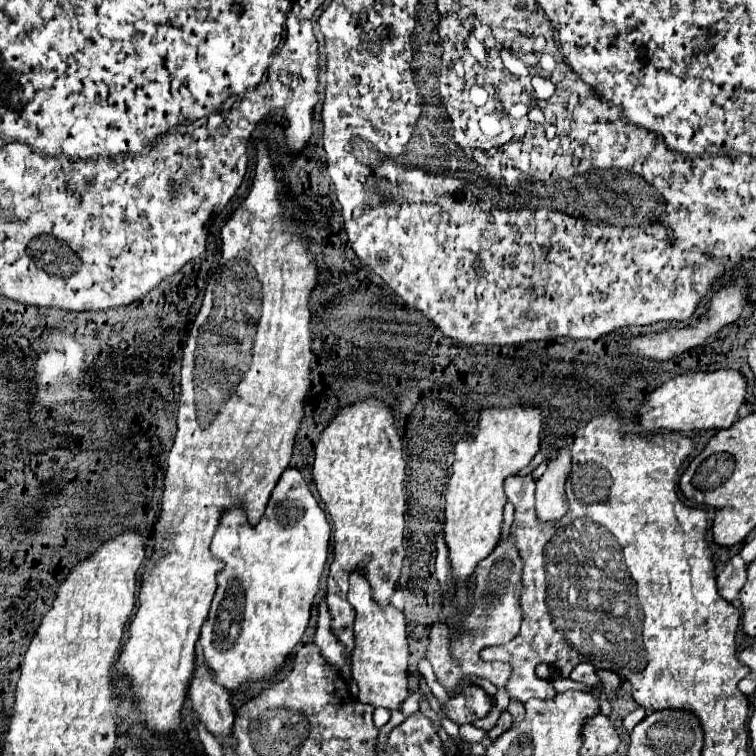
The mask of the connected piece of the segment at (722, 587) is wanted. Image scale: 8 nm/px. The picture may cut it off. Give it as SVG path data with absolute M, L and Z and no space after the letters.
M732 556L730 562L724 566L724 570L718 574L718 590L726 600L736 600L742 586L748 580L748 566L742 560L742 556Z

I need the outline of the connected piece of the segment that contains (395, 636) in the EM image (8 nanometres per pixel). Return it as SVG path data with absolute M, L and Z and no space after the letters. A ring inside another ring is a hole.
M352 572L350 604L356 610L354 620L354 650L352 650L352 678L358 682L357 700L364 704L398 708L408 696L408 640L406 620L402 610L392 604L380 606L372 598L372 586L362 572Z

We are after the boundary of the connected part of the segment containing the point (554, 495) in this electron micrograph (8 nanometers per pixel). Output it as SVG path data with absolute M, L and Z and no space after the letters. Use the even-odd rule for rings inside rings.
M570 448L558 450L558 456L548 462L546 472L536 482L536 512L540 520L558 520L566 514L568 500L564 494L564 482L570 474L572 456Z

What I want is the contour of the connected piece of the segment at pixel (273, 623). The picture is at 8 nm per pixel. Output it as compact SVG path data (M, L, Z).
M288 468L280 476L266 512L256 526L248 522L242 504L234 504L222 510L218 528L212 538L212 554L224 562L224 570L218 574L218 588L212 600L212 608L206 622L202 624L200 646L204 664L214 670L216 680L224 688L234 690L246 680L272 678L280 670L280 666L286 664L286 658L300 642L310 620L310 608L314 596L320 590L318 584L328 558L328 542L328 518L310 492L310 484L296 468Z

